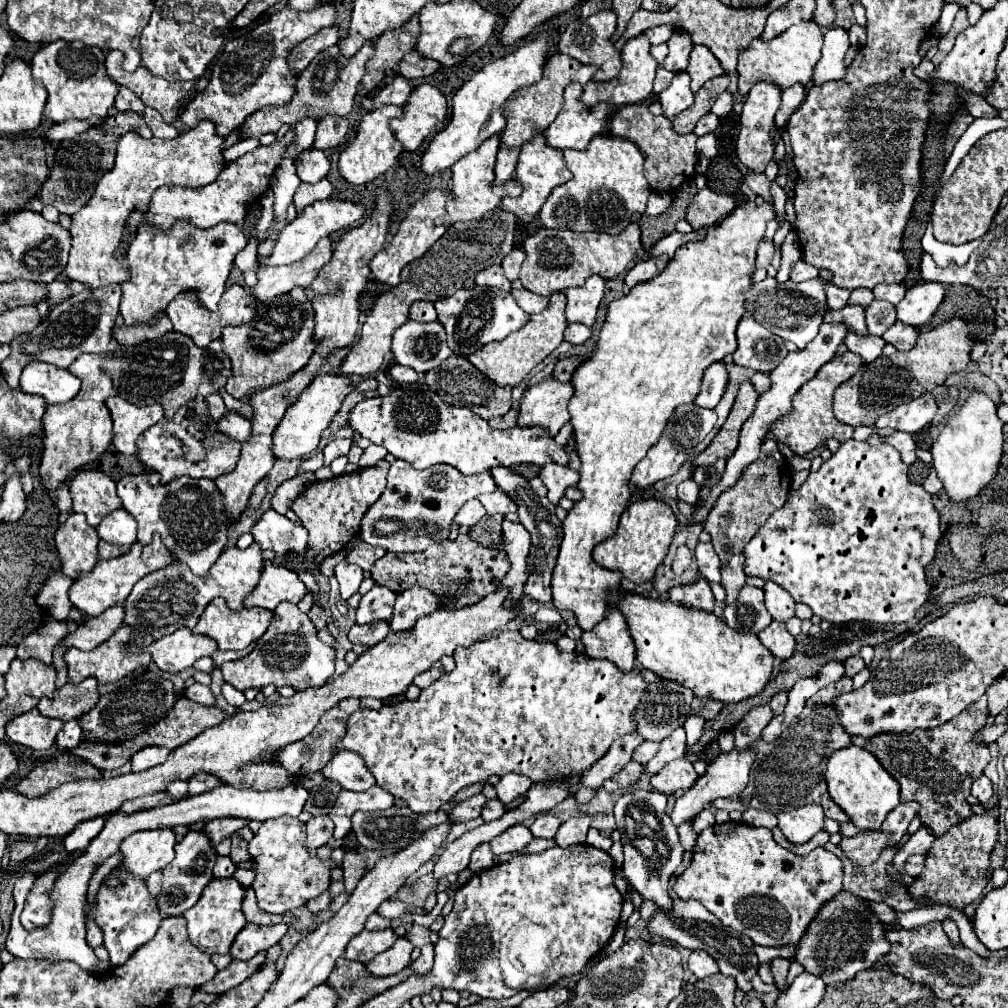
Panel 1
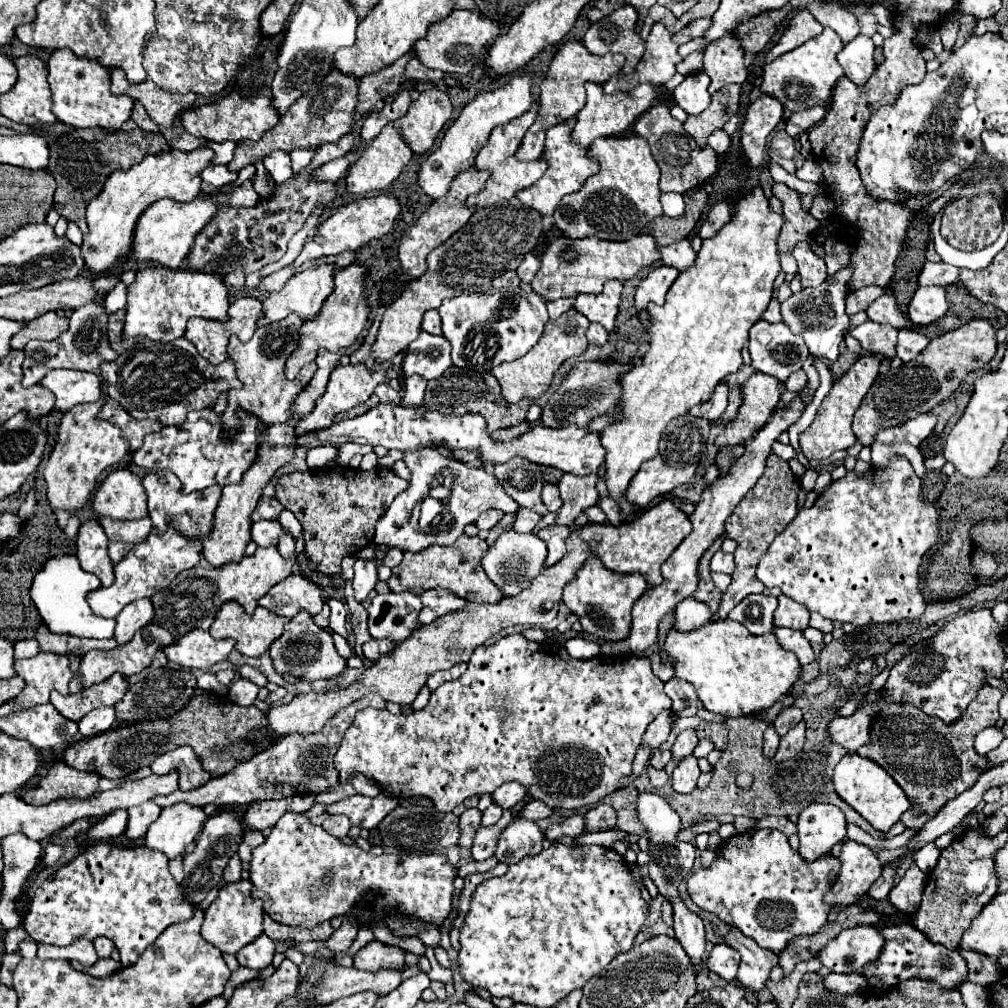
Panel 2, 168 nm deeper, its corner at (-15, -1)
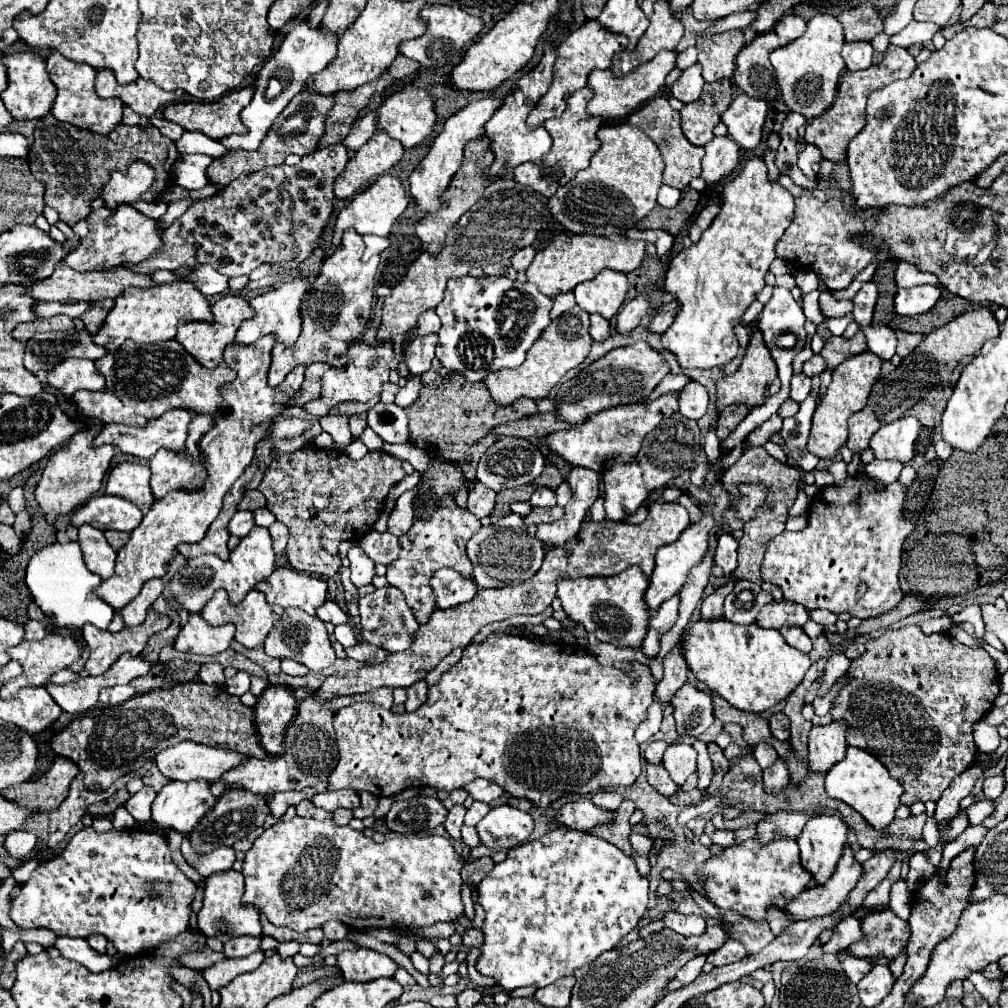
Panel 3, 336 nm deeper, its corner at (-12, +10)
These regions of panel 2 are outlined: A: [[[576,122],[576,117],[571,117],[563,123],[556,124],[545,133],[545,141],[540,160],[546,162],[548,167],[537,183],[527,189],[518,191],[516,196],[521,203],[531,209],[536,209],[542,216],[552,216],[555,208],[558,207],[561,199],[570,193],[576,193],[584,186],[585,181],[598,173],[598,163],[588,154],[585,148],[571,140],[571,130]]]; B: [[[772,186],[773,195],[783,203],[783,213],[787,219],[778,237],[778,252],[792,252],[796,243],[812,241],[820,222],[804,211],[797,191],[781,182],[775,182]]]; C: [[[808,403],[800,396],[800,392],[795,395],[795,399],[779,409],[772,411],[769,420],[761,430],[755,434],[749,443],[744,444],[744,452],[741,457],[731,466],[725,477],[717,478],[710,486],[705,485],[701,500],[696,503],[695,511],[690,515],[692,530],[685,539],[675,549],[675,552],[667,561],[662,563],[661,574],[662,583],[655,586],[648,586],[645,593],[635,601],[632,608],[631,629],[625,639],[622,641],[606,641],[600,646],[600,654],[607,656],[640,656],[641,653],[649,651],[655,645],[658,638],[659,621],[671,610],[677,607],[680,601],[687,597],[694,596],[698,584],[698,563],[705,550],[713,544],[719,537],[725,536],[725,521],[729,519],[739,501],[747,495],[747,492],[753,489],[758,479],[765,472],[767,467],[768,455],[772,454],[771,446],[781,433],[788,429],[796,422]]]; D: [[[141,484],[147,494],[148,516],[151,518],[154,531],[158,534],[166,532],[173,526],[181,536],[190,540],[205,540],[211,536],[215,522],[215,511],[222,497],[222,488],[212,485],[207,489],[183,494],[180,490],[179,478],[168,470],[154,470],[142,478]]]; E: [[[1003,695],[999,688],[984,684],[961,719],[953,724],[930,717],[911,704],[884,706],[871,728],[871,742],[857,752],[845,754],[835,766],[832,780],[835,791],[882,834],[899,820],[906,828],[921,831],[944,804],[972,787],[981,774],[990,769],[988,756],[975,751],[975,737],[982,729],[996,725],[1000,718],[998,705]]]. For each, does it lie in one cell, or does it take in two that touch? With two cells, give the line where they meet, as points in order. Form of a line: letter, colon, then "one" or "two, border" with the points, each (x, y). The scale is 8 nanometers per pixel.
A: one
B: one
C: one
D: one
E: two, border (856, 752), (874, 760), (904, 792), (909, 801), (909, 806), (900, 816), (900, 819)

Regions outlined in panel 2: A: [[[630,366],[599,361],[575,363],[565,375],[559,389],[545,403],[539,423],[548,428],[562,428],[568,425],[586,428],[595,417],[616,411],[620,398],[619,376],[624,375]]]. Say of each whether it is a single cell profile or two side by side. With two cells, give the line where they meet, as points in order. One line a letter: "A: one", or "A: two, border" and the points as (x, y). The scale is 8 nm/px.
A: one

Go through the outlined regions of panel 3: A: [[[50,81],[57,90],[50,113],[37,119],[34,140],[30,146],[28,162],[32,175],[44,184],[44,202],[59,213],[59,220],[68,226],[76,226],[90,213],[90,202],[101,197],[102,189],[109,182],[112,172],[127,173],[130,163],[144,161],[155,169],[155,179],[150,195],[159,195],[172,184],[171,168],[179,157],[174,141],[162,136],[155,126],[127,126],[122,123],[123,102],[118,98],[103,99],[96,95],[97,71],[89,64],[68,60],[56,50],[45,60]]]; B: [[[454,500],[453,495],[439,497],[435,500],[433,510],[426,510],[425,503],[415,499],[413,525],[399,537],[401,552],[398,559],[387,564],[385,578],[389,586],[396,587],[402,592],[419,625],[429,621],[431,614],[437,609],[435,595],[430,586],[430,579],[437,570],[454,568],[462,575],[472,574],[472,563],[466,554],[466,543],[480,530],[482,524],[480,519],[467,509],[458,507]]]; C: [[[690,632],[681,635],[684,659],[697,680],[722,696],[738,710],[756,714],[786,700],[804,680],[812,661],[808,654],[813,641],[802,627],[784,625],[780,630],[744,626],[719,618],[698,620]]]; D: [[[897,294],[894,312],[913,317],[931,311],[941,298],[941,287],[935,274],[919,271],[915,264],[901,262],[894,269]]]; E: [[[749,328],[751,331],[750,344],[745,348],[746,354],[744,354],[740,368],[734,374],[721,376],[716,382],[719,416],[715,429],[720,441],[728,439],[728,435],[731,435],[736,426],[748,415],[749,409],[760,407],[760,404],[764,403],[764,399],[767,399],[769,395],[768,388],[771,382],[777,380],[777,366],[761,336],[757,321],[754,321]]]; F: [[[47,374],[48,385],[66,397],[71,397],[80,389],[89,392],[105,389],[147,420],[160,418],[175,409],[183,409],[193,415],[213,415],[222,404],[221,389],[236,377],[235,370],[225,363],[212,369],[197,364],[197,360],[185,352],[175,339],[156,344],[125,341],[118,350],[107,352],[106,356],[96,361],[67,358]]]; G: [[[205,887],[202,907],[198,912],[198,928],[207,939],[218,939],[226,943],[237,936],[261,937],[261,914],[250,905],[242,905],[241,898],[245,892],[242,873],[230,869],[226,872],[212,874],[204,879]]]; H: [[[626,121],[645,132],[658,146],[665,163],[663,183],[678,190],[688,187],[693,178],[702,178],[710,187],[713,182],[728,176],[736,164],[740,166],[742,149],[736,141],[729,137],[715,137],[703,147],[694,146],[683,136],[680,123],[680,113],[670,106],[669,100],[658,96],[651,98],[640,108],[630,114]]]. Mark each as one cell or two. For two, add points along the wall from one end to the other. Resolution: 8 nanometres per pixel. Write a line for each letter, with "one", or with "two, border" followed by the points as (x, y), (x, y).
A: two, border (50, 113), (60, 121), (71, 123), (102, 135), (106, 135), (121, 123)
B: one
C: two, border (779, 630), (779, 633), (788, 644), (807, 654)
D: two, border (938, 285), (922, 284), (897, 289)
E: two, border (748, 409), (742, 403), (736, 403), (726, 406), (719, 411)
F: two, border (95, 361), (95, 367), (103, 376), (105, 388)
G: one
H: two, border (703, 146), (704, 152), (700, 161), (699, 176)

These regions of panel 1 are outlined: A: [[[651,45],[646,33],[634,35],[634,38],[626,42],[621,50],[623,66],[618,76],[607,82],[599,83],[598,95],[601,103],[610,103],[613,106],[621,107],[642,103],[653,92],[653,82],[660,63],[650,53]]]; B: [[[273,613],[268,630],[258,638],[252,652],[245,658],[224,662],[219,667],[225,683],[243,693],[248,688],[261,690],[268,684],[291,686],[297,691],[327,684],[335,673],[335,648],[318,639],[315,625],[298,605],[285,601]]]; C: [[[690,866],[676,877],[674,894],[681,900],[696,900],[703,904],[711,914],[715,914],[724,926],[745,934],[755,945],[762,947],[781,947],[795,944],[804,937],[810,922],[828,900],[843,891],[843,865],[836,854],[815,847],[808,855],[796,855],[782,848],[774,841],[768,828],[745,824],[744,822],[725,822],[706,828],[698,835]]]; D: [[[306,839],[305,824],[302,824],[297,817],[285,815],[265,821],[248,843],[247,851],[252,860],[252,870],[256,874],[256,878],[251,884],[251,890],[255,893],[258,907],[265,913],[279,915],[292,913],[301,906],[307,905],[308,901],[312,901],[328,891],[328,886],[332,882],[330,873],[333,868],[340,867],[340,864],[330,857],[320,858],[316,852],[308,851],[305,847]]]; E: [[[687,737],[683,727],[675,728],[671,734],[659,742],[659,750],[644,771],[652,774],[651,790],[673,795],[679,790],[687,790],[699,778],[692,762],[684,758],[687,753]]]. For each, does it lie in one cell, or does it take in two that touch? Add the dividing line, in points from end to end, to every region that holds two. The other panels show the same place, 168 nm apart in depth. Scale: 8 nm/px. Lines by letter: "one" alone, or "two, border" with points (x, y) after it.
A: one
B: one
C: one
D: one
E: two, border (683, 757), (672, 759), (652, 774)

